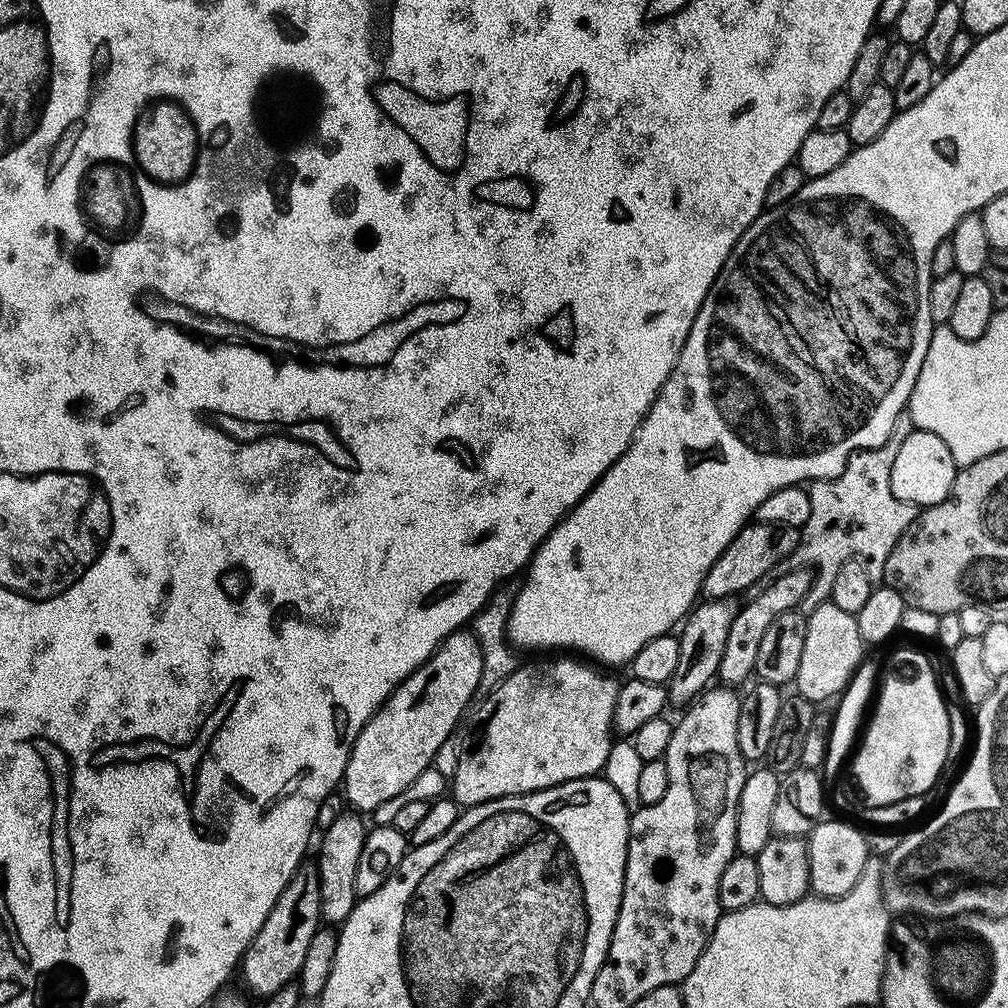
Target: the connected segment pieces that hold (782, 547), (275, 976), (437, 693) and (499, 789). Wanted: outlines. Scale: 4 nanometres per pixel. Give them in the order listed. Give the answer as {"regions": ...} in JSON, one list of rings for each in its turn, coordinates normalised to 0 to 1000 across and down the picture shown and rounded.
{"regions":[[[[749,518],[739,520],[734,529],[724,538],[724,542],[720,542],[720,546],[716,546],[716,550],[710,555],[708,562],[704,562],[698,574],[697,594],[721,595],[733,592],[733,587],[738,587],[741,583],[749,584],[763,570],[761,567],[765,563],[773,564],[775,563],[773,560],[795,540],[795,525],[774,524],[771,520]]],[[[299,856],[288,871],[284,883],[272,895],[272,903],[264,911],[260,923],[250,932],[250,938],[243,945],[246,954],[246,976],[257,990],[271,988],[280,978],[291,975],[298,967],[298,959],[304,950],[304,938],[318,920],[317,907],[317,862],[313,856]]],[[[457,625],[446,628],[429,652],[386,688],[385,695],[355,728],[341,765],[339,786],[341,782],[344,797],[354,807],[372,807],[379,796],[407,781],[419,764],[430,761],[435,740],[453,725],[452,717],[468,690],[473,689],[478,669],[479,649],[474,633],[468,625]]],[[[548,655],[545,659],[532,659],[529,663],[513,662],[501,675],[488,687],[481,689],[476,695],[476,703],[472,706],[472,715],[468,718],[468,727],[462,730],[462,741],[457,745],[452,764],[446,771],[446,790],[456,799],[457,803],[465,802],[471,798],[477,798],[483,794],[496,794],[500,790],[520,790],[524,786],[533,786],[539,782],[549,782],[555,778],[561,778],[566,774],[579,774],[582,770],[590,770],[596,765],[605,748],[609,737],[609,723],[607,709],[609,708],[609,696],[613,686],[612,676],[598,671],[586,658],[574,659],[571,655]]]]}

